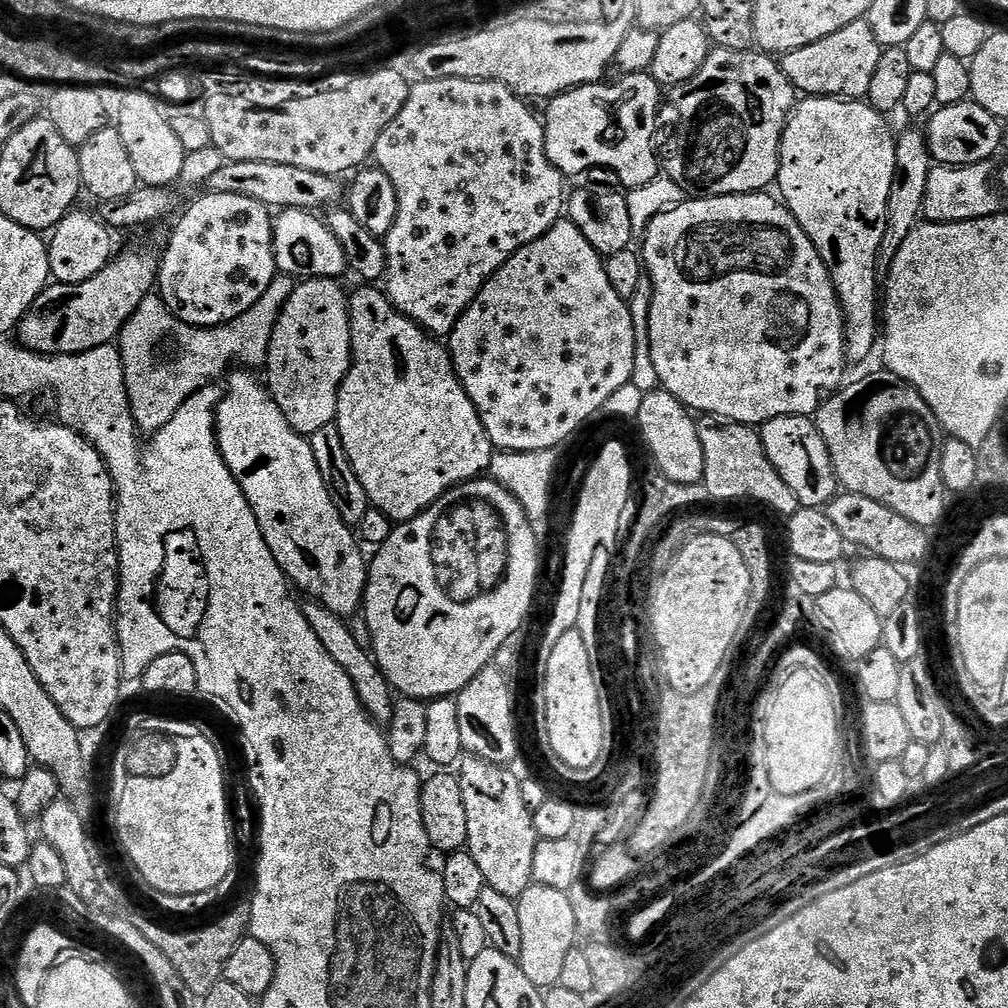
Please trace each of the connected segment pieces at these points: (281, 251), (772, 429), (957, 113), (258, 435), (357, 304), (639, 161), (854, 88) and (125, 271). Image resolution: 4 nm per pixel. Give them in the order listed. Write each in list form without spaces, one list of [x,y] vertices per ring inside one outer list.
[[[283,209],[275,217],[272,226],[272,241],[276,255],[276,267],[285,276],[335,280],[349,271],[346,251],[319,215],[306,209]]]
[[[783,416],[766,422],[759,429],[760,440],[766,454],[778,470],[782,482],[794,490],[797,505],[806,508],[824,508],[838,494],[836,471],[830,458],[830,450],[816,429],[815,419],[807,416]]]
[[[969,98],[957,104],[945,104],[931,113],[926,135],[928,150],[933,161],[940,166],[961,168],[967,164],[983,164],[991,161],[992,155],[1000,148],[1004,140],[1005,125],[990,110],[978,106]]]
[[[236,370],[227,377],[227,380],[229,380],[228,384],[226,383],[224,400],[216,408],[216,441],[220,447],[220,453],[226,462],[226,466],[230,466],[234,478],[242,486],[246,498],[254,510],[254,518],[258,518],[258,526],[262,530],[262,538],[266,538],[266,546],[270,546],[270,554],[274,554],[274,558],[281,570],[284,571],[284,575],[288,577],[289,581],[297,589],[300,587],[308,595],[308,598],[315,598],[325,608],[329,608],[335,616],[351,617],[351,612],[355,608],[357,611],[361,607],[364,591],[368,585],[368,569],[370,564],[366,556],[364,560],[363,550],[365,551],[365,549],[362,547],[357,533],[338,514],[338,506],[334,506],[334,498],[330,498],[330,490],[326,490],[326,482],[322,482],[322,470],[318,470],[318,462],[314,462],[314,450],[312,449],[309,437],[298,435],[294,430],[294,426],[290,426],[290,422],[286,422],[286,414],[282,414],[282,410],[278,410],[278,402],[274,402],[272,393],[262,383],[261,377],[259,380],[256,376],[259,375],[253,374],[248,370]]]
[[[376,286],[360,287],[364,288],[358,289],[356,293],[353,291],[348,302],[348,313],[352,319],[352,365],[349,366],[346,378],[340,387],[334,422],[338,426],[338,434],[342,434],[342,446],[346,446],[346,454],[354,466],[354,474],[358,474],[358,482],[362,482],[362,486],[366,490],[369,505],[377,508],[382,514],[386,514],[389,520],[403,522],[414,518],[422,510],[426,510],[451,488],[457,488],[467,480],[483,477],[492,467],[494,447],[491,438],[487,436],[486,426],[483,425],[474,402],[470,402],[470,398],[454,370],[452,354],[447,347],[431,332],[424,331],[409,316],[404,316],[399,312],[381,289],[379,292]]]
[[[648,72],[620,76],[613,84],[608,83],[581,84],[547,101],[548,109],[542,112],[546,154],[565,177],[572,178],[591,168],[609,168],[625,189],[641,188],[662,172],[661,157],[656,157],[652,145],[662,85]]]
[[[867,19],[850,22],[842,30],[802,46],[802,50],[785,52],[782,67],[797,93],[808,96],[835,96],[837,98],[864,98],[870,90],[870,81],[878,66],[882,45],[874,38],[874,30]]]
[[[128,248],[124,253],[113,255],[111,262],[94,278],[81,284],[49,283],[44,293],[34,301],[32,309],[21,318],[18,325],[19,343],[32,352],[41,356],[69,356],[82,354],[86,350],[94,350],[103,344],[111,344],[120,335],[124,325],[137,315],[140,303],[148,296],[148,291],[155,289],[160,274],[161,257],[156,256],[150,249],[144,248],[139,252],[136,248]]]

